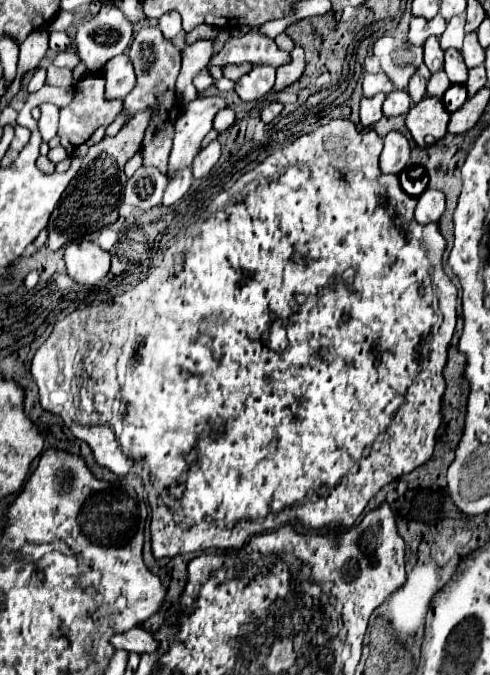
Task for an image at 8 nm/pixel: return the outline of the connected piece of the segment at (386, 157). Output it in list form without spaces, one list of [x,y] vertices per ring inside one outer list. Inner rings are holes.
[[[390,131],[384,137],[384,151],[380,155],[382,173],[398,175],[408,165],[408,161],[410,161],[408,139],[398,131]]]

